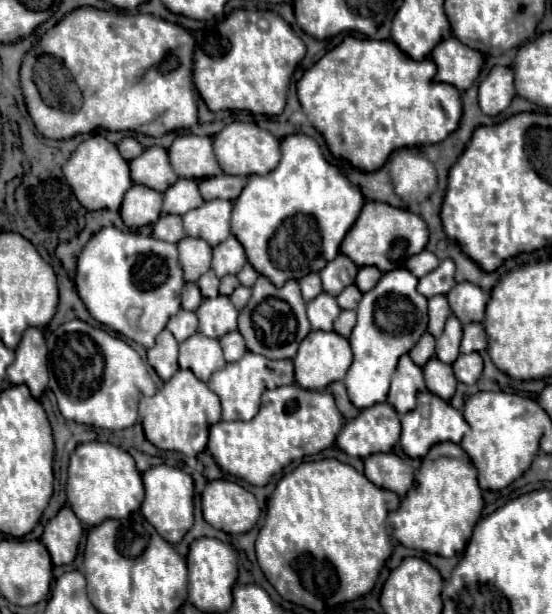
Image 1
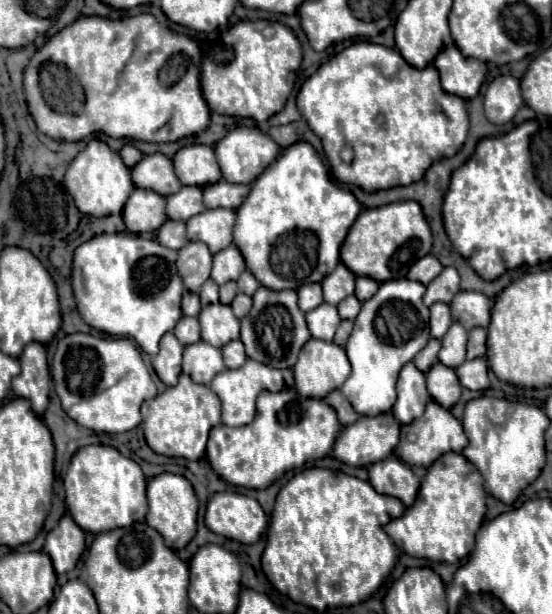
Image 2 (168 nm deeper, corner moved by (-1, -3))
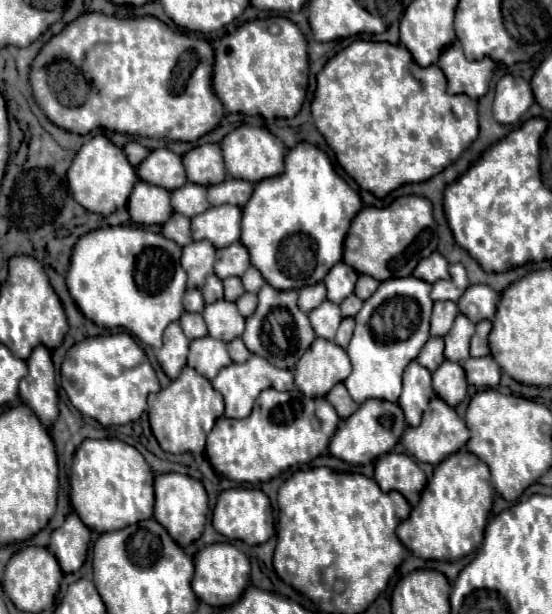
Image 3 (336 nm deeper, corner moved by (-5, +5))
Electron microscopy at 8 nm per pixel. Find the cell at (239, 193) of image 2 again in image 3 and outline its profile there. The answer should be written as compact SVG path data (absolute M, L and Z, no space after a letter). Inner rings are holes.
M226 177L222 183L208 187L208 201L210 201L210 205L230 203L236 207L244 207L248 197L252 195L252 189L254 189L254 183L250 183L250 181Z

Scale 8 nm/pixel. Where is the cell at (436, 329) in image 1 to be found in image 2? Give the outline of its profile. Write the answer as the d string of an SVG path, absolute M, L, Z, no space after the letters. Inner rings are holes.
M436 303L430 307L430 335L434 339L442 339L448 331L448 325L452 325L450 307L444 303Z

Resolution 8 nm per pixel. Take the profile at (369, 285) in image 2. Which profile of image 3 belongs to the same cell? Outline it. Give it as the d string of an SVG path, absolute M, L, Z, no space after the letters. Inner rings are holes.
M360 275L358 283L356 283L356 291L354 291L354 293L356 293L360 299L368 299L368 297L376 291L376 287L378 287L378 281L376 281L374 277Z

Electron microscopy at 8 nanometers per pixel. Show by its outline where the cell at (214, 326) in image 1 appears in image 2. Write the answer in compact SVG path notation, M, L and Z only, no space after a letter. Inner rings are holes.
M206 305L198 315L202 327L202 339L210 345L224 347L228 341L240 339L240 321L232 313L230 305Z

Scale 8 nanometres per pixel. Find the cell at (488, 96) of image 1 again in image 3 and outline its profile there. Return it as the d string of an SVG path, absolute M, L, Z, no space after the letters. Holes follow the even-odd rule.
M504 75L496 85L492 111L500 123L508 125L508 123L516 123L532 103L534 97L530 83L516 75Z

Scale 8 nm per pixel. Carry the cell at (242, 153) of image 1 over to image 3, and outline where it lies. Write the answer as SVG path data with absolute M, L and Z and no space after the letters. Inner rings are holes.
M240 125L238 129L230 131L220 141L220 147L222 147L226 171L232 177L240 177L240 179L246 179L246 181L256 183L256 181L262 181L264 177L274 177L276 173L280 173L280 169L284 169L284 153L286 153L286 147L266 127Z

